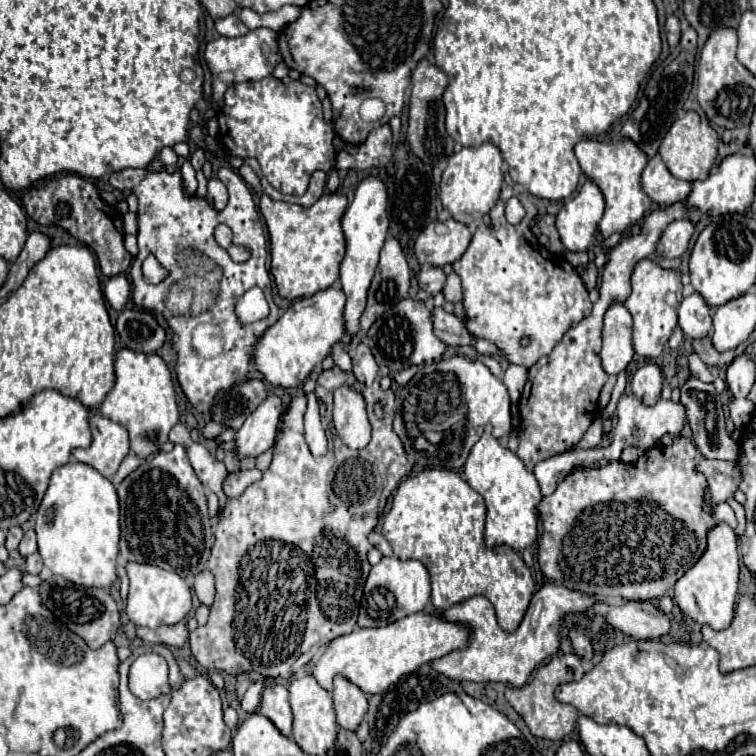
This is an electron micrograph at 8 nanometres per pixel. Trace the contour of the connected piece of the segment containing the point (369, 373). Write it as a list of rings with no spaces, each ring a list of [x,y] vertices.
[[[358,344],[356,352],[352,354],[352,364],[354,364],[354,376],[358,382],[372,386],[374,378],[378,376],[378,364],[372,358],[372,352],[368,350],[368,346]]]

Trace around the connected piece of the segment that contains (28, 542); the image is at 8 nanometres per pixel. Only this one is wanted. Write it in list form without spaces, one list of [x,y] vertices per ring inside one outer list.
[[[28,530],[28,532],[24,534],[24,538],[22,538],[20,546],[18,546],[18,552],[20,552],[22,556],[30,556],[30,554],[36,552],[36,532],[34,532],[34,530]]]

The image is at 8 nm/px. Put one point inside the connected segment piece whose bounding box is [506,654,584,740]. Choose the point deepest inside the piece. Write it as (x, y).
(545, 716)

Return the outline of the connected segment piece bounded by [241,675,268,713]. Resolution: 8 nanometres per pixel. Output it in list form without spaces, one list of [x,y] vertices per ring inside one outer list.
[[[260,675],[260,679],[251,684],[246,690],[241,701],[241,708],[245,712],[253,713],[256,711],[260,704],[261,694],[267,680],[268,678],[266,676]]]

